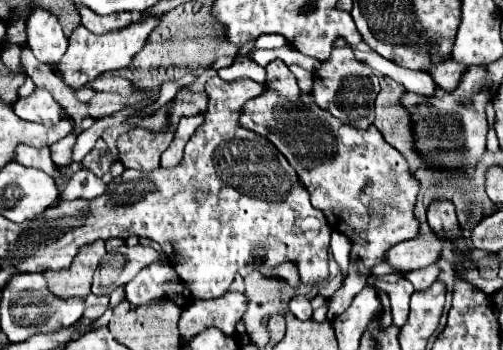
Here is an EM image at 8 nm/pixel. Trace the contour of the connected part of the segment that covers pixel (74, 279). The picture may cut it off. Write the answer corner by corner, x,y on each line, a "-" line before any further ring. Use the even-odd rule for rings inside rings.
95,241
87,247
83,247
69,269
63,271
43,271
43,277
47,279
49,291
59,299
71,299
79,297
85,299
91,293
91,281
97,265
105,256
105,243

